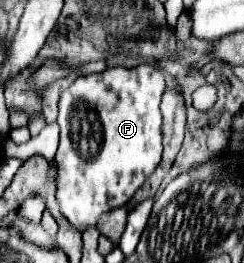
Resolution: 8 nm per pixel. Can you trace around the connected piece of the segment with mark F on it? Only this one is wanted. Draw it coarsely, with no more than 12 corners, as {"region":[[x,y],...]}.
{"region":[[164,73],[78,77],[58,103],[56,201],[78,229],[162,155]]}

